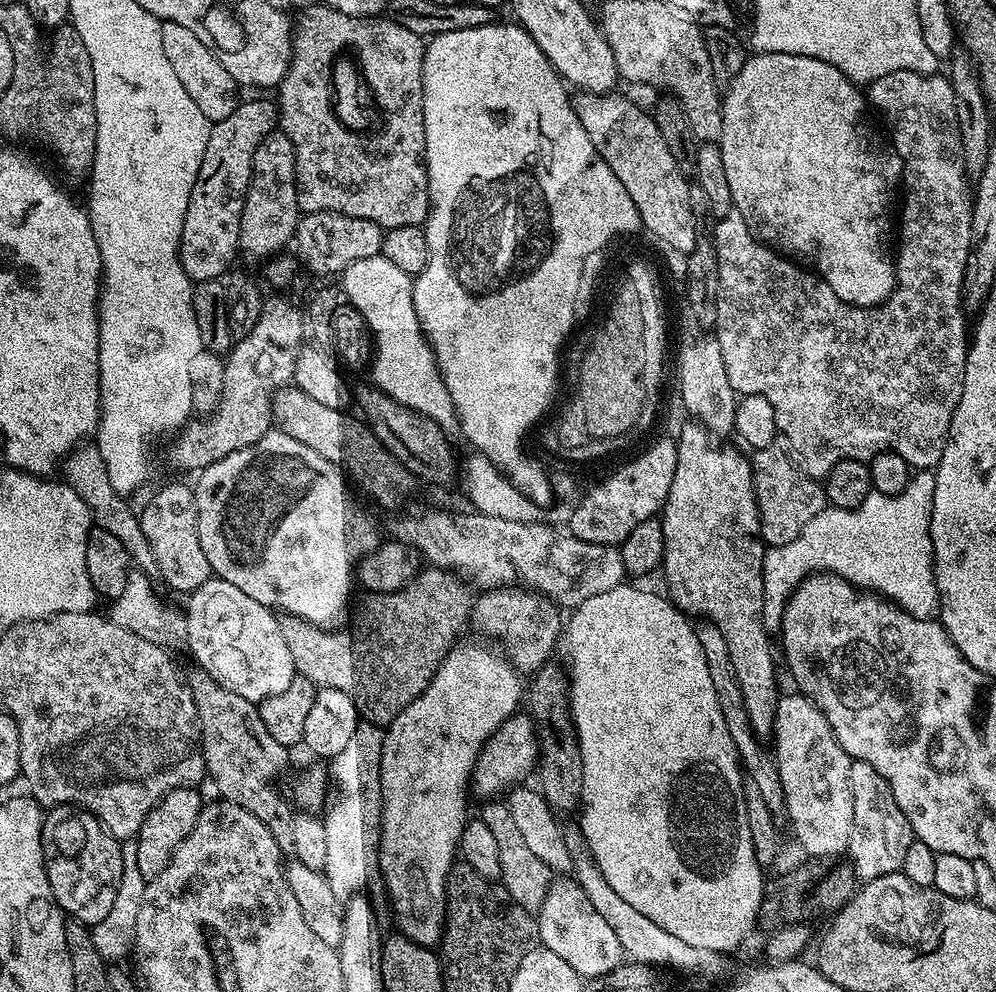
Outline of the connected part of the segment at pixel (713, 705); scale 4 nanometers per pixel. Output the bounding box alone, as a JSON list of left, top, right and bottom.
[562,582,766,954]

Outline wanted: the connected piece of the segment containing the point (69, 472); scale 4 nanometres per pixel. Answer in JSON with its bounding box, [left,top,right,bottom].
[62,442,157,578]

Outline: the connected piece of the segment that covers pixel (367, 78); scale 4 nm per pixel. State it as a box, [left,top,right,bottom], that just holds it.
[278,2,432,230]

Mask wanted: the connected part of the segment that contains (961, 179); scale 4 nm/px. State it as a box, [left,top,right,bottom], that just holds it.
[711,70,973,478]

